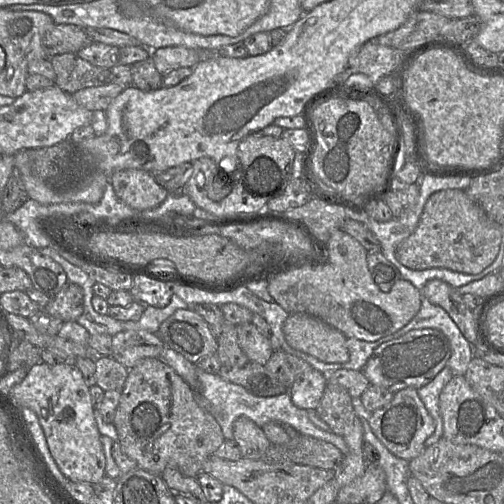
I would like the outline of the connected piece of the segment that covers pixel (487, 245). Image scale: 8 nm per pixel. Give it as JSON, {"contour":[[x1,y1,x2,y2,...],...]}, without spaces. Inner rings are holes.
{"contour":[[447,189,429,197,416,229,396,247,396,256,412,270,446,268,479,274,495,261,501,240,502,225,492,220,464,190]]}

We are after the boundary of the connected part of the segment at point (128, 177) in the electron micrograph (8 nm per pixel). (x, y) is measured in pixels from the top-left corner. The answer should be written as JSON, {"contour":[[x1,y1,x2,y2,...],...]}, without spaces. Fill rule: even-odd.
{"contour":[[140,169,115,172,110,180,116,196,137,211,151,210,161,205,168,192,155,179,155,175]]}

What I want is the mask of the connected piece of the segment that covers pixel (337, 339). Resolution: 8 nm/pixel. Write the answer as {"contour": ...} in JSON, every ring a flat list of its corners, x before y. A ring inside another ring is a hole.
{"contour":[[305,313,289,314,283,324,283,333,286,342,292,348,309,354,322,362,345,363,349,360,349,351,345,344,347,337,317,317]]}

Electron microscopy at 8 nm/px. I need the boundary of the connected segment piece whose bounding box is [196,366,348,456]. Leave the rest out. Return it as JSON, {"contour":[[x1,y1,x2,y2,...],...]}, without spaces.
{"contour":[[196,366,198,378,198,392,211,404,211,414,219,423,225,440,234,439,233,424,240,416,245,416,263,427,271,421,283,422,294,428,299,434,311,436,336,446,343,456,348,447,342,436,327,432,316,427,308,417,307,410,295,406,289,393,282,393,272,397,259,397,248,392,243,386,228,382,219,374,210,374]]}

